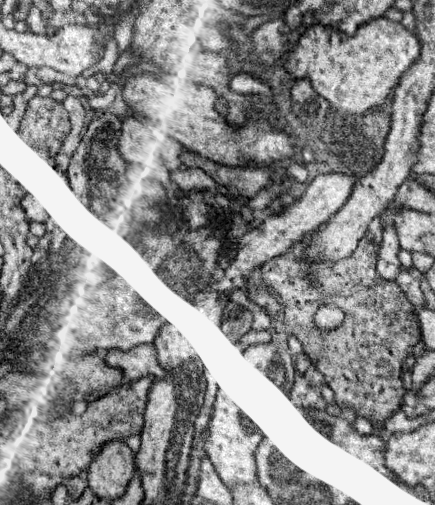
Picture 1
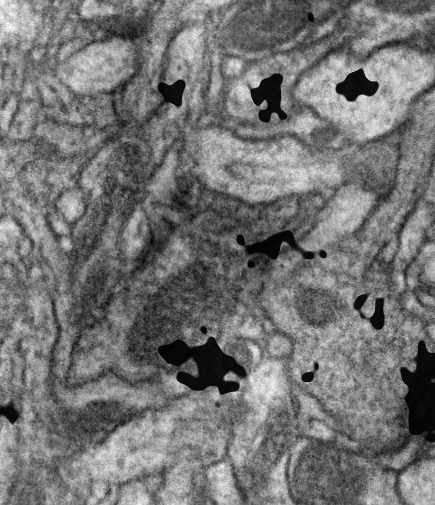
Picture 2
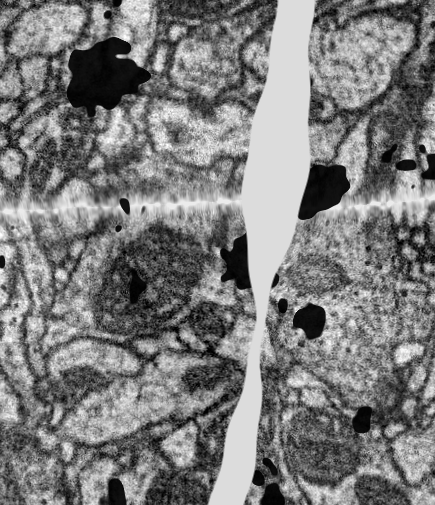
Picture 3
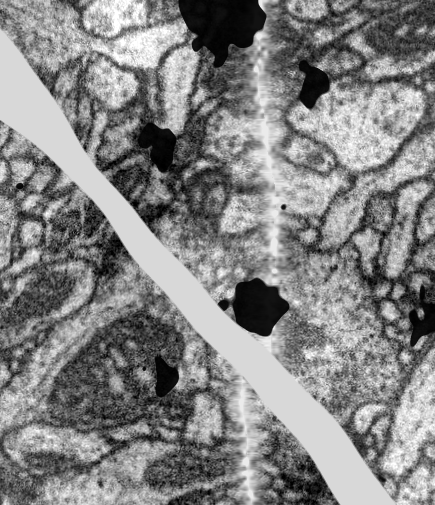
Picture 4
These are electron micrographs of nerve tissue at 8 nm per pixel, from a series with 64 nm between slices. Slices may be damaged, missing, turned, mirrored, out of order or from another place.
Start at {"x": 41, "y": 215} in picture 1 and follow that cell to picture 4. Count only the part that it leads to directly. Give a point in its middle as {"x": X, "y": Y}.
{"x": 32, "y": 232}

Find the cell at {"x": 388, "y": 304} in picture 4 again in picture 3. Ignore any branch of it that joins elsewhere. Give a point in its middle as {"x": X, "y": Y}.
{"x": 408, "y": 252}

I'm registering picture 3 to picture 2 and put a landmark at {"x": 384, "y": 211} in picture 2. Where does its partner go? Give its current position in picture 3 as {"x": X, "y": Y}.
{"x": 372, "y": 184}

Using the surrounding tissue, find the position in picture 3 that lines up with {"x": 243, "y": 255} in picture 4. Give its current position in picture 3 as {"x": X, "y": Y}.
{"x": 206, "y": 188}

